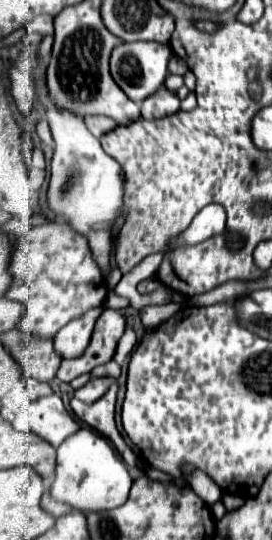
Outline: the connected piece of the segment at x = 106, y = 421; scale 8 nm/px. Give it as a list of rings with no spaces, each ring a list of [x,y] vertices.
[[[113,384],[107,390],[107,394],[101,396],[93,404],[85,404],[85,402],[73,398],[71,400],[71,408],[73,408],[73,412],[75,412],[75,416],[79,420],[87,422],[93,430],[97,430],[99,434],[103,434],[105,438],[109,438],[113,442],[113,446],[117,448],[117,452],[121,454],[121,458],[125,460],[125,464],[129,468],[133,468],[137,464],[137,456],[125,444],[123,436],[119,434],[119,430],[115,426],[115,398],[117,398],[117,384]]]

